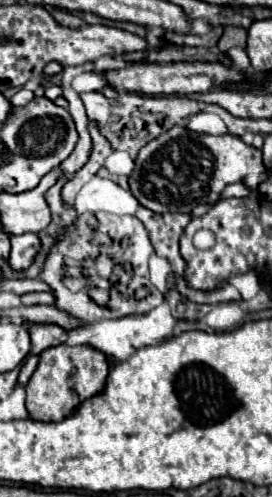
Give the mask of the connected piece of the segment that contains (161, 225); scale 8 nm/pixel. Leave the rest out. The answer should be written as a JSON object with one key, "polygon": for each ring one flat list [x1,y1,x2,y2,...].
{"polygon":[[140,207,136,217,148,229,156,255,168,259,174,275,182,275,186,263,184,263,184,259,180,259,178,239,192,217,188,213,164,213,162,215,162,213,154,213,146,207]]}

